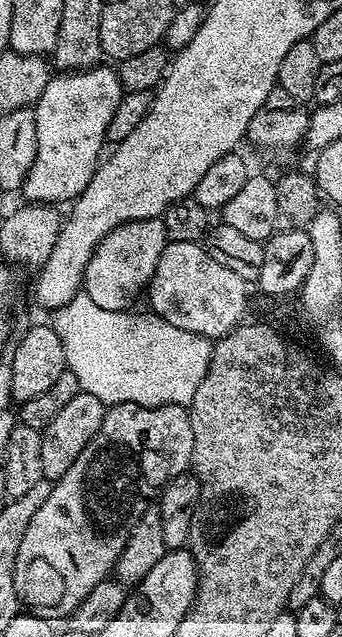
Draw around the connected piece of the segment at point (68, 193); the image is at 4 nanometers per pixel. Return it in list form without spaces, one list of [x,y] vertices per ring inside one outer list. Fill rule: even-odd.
[[[103,67],[52,75],[43,98],[33,105],[37,158],[33,158],[33,170],[29,170],[29,178],[25,178],[21,189],[24,201],[63,206],[76,200],[89,186],[104,155],[103,144],[108,143],[109,122],[113,122],[124,93],[118,71]]]

